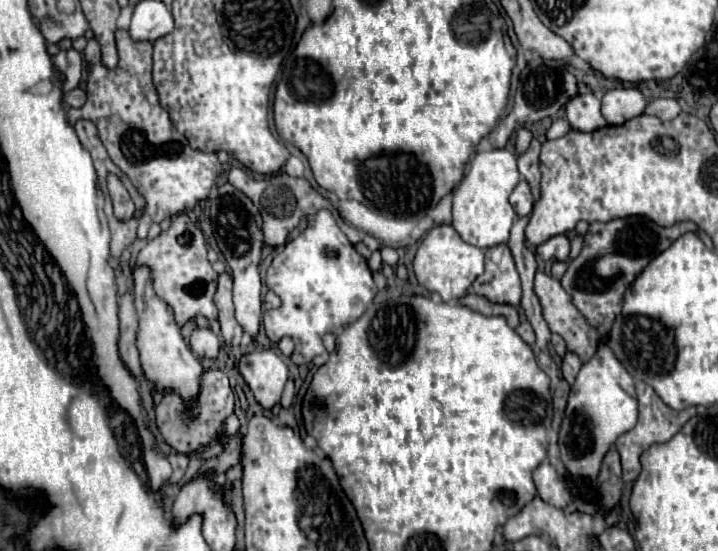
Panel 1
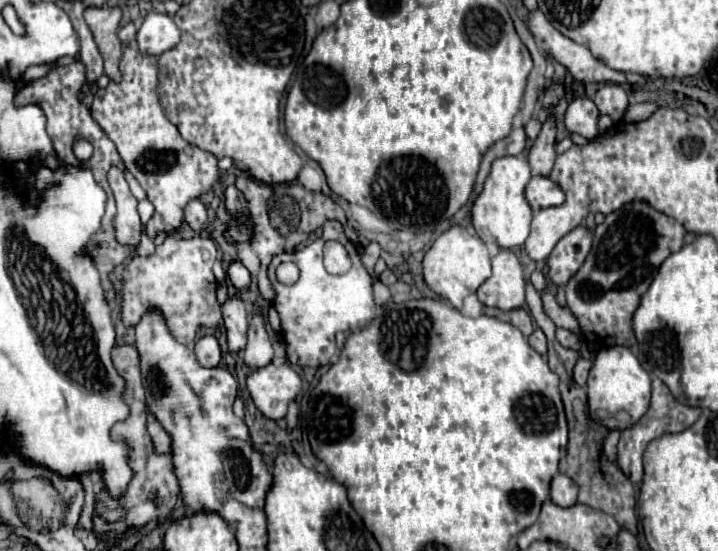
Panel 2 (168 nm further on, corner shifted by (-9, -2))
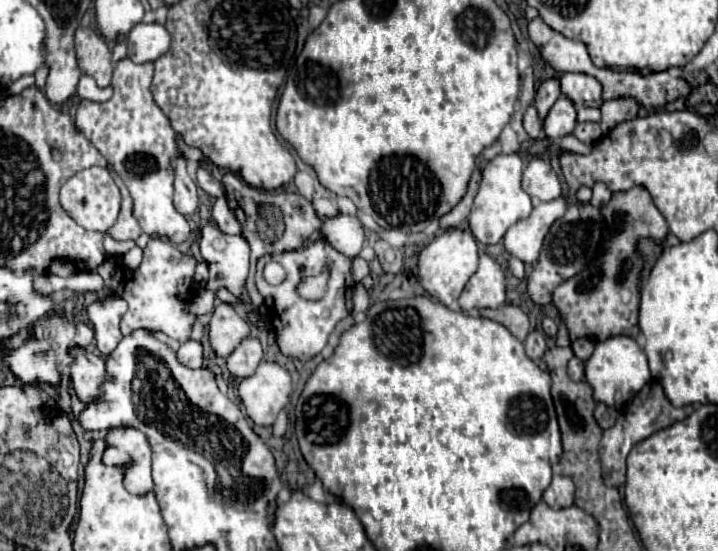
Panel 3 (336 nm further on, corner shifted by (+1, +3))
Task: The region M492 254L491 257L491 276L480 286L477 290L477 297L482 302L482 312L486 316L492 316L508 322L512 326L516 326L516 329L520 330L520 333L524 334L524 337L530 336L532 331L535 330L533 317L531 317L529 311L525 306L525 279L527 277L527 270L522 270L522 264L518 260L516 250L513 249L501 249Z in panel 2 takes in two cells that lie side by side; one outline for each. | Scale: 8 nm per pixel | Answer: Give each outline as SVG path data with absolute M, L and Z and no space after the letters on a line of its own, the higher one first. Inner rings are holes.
M501 249L492 254L491 257L491 276L480 286L477 290L477 297L483 305L488 307L495 307L499 310L514 310L525 306L525 279L527 277L527 270L522 270L522 264L518 260L516 250Z
M483 305L482 312L486 316L492 316L503 322L508 322L512 326L516 326L516 329L519 329L520 333L524 334L524 337L530 336L532 331L535 330L533 317L531 317L526 306L505 311Z

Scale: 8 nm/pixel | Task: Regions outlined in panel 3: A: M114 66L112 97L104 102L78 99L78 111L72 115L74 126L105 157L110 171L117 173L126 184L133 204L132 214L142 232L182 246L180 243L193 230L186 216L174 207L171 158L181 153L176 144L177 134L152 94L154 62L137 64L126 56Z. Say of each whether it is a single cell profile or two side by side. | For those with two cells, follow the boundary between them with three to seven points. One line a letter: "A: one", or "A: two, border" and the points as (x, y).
A: one

